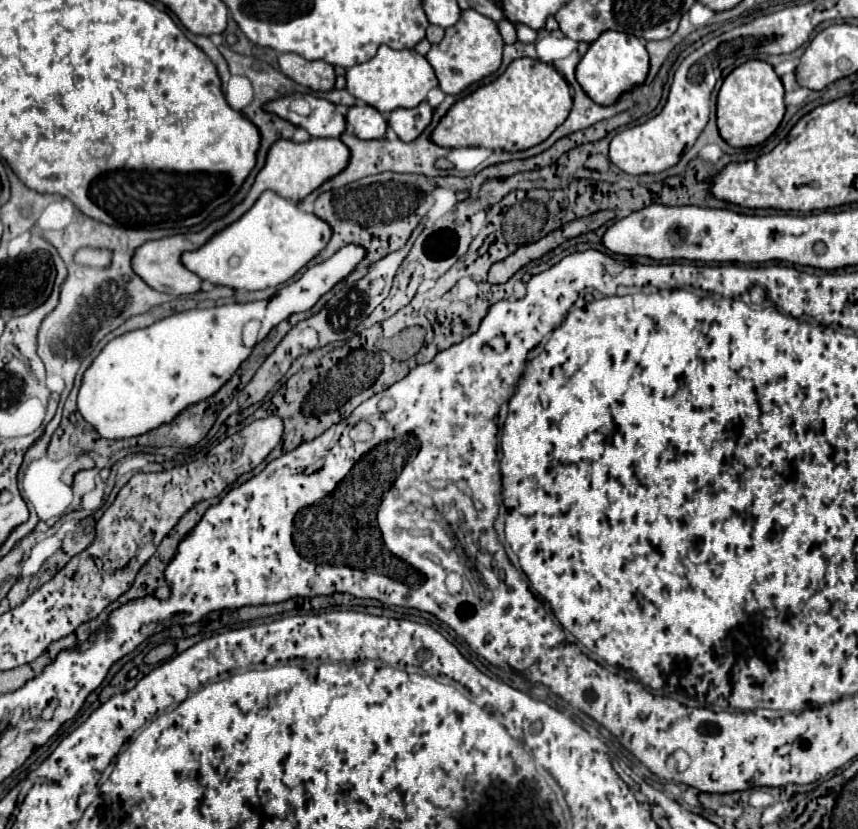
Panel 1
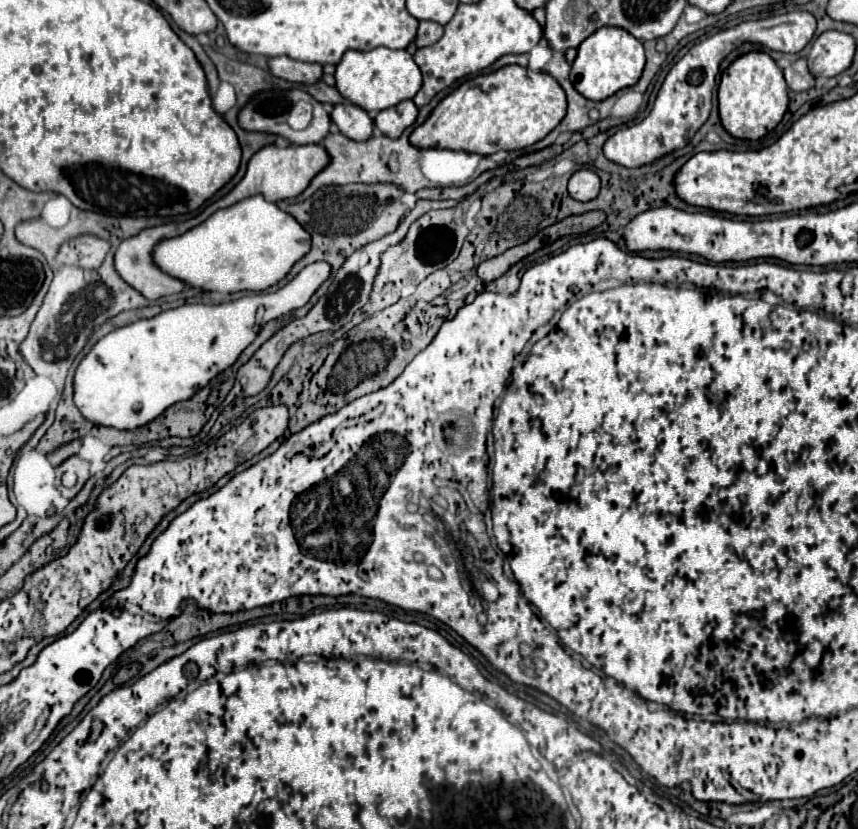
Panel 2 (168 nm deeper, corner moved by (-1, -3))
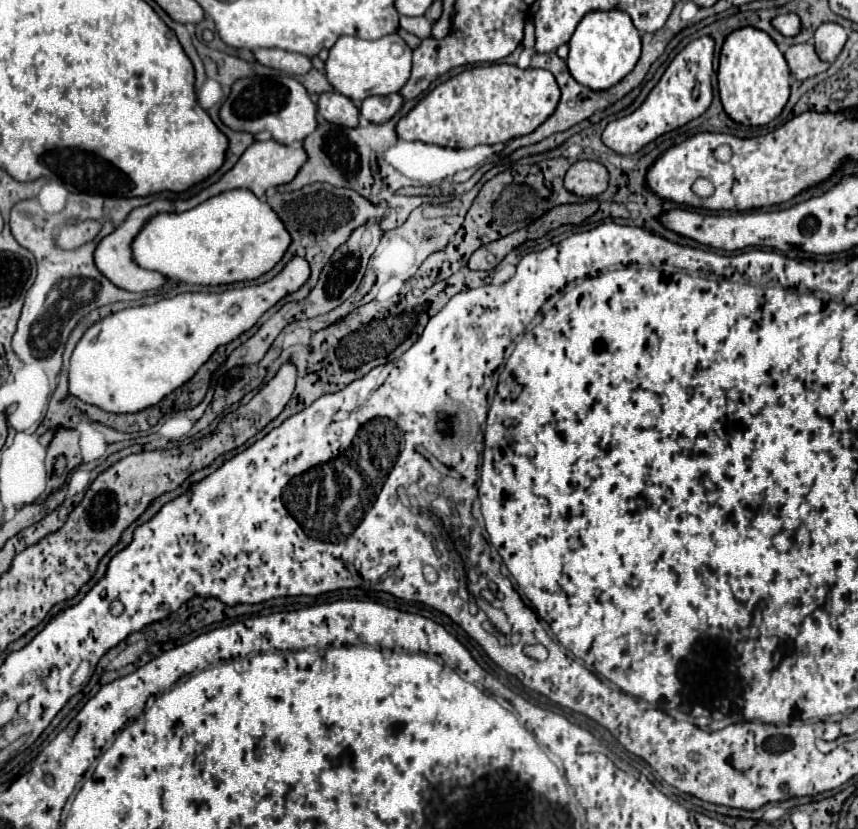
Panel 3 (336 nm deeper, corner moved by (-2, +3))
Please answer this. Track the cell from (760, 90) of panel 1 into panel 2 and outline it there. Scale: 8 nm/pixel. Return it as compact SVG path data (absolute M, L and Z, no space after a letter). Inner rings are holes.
M746 52L738 56L724 72L718 86L718 104L722 126L736 138L758 140L772 132L788 110L788 86L782 70L766 52Z

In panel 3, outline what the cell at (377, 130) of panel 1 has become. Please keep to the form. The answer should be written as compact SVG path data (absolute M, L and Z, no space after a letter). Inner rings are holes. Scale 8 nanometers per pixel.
M339 92L321 94L317 110L325 120L335 122L337 126L347 126L347 128L359 126L359 106Z

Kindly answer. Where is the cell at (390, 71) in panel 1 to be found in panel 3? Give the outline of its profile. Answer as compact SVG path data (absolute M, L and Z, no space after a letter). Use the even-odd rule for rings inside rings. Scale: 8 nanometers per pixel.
M389 34L379 40L341 36L337 44L329 50L329 60L325 62L325 76L337 92L351 98L355 104L363 102L363 98L369 96L387 96L399 92L411 76L411 48L407 48L405 40L399 34Z

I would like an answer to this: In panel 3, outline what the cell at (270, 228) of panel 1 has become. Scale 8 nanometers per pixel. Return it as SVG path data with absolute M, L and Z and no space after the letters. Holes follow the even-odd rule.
M227 190L181 214L157 214L133 240L133 258L139 266L155 270L167 279L199 286L219 286L243 280L257 280L269 272L291 246L291 234L265 200L255 198L251 190Z

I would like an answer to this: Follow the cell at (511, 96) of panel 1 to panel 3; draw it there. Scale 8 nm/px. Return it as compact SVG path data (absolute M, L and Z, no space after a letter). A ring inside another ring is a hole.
M513 64L473 66L453 76L451 80L439 84L435 90L431 90L405 118L399 120L397 134L401 140L419 140L419 142L451 146L451 148L497 144L535 132L555 112L557 104L559 104L559 86L549 70L539 70L539 68L521 70Z

